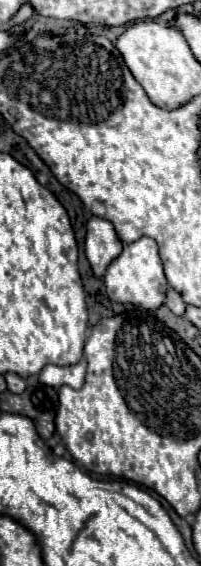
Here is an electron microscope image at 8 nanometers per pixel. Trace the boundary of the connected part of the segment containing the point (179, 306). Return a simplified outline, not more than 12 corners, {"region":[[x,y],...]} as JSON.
{"region":[[173,288],[167,290],[165,304],[173,314],[183,316],[185,302]]}

